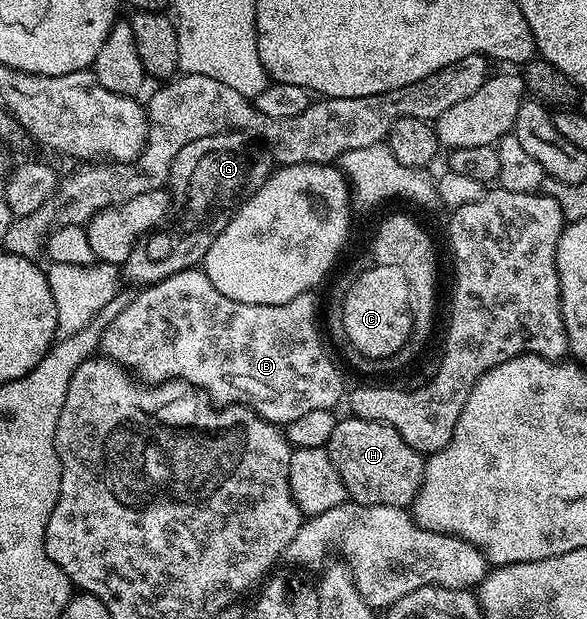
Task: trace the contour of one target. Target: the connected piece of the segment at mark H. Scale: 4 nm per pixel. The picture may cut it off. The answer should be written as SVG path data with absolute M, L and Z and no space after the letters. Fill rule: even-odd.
M352 415L346 419L336 419L326 450L333 466L337 466L337 474L341 474L341 482L345 482L348 497L361 504L406 509L415 500L423 481L424 453L415 452L393 426Z

